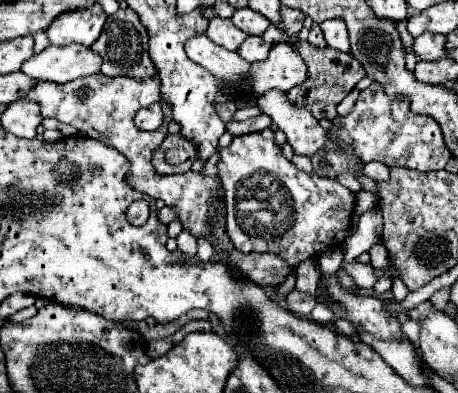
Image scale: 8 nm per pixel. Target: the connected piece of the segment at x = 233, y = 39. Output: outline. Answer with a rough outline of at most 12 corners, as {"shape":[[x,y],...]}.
{"shape":[[211,18],[207,36],[237,52],[247,34],[231,20]]}

